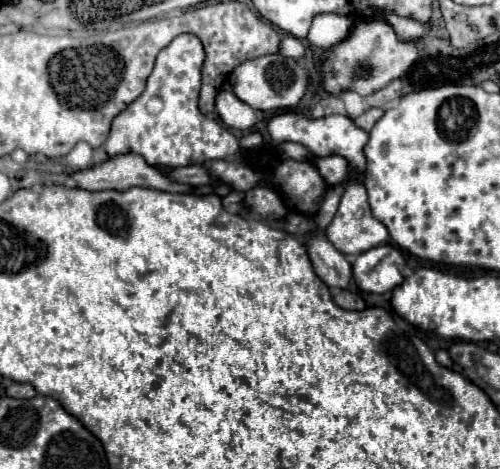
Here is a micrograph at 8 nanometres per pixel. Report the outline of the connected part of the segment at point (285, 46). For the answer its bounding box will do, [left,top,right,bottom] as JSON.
[279,36,303,58]

